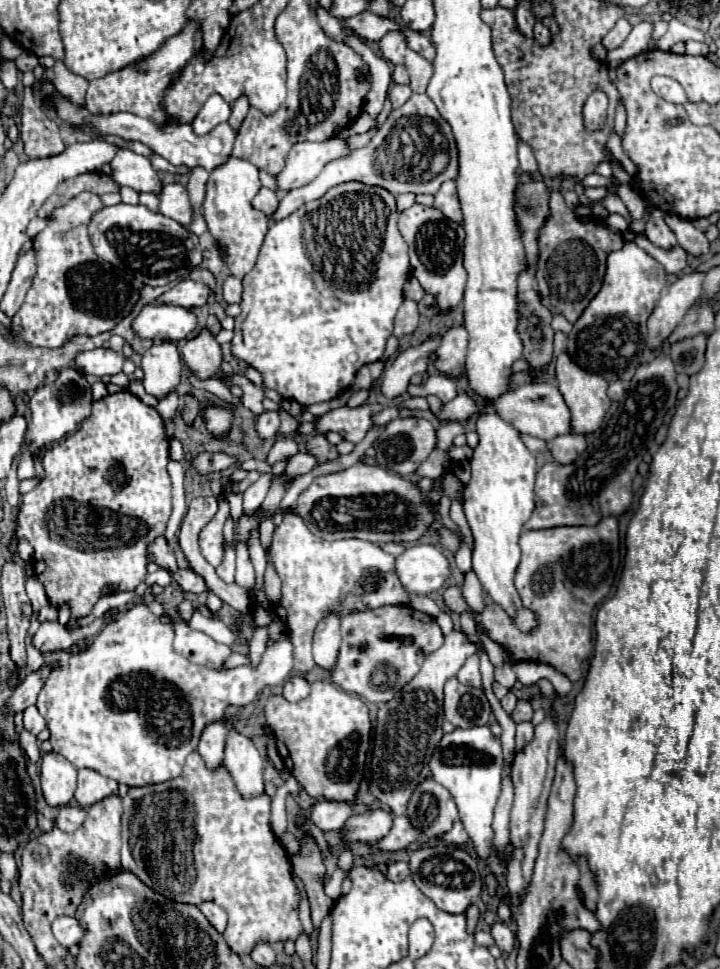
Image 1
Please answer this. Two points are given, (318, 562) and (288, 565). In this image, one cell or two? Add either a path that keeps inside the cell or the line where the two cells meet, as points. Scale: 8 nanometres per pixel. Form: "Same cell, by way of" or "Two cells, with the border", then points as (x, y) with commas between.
Same cell, by way of (301, 554)

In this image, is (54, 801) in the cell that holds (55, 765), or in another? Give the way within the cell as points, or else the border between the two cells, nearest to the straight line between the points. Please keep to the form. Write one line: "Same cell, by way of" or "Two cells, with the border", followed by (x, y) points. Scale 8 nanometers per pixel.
Same cell, by way of (56, 783)

